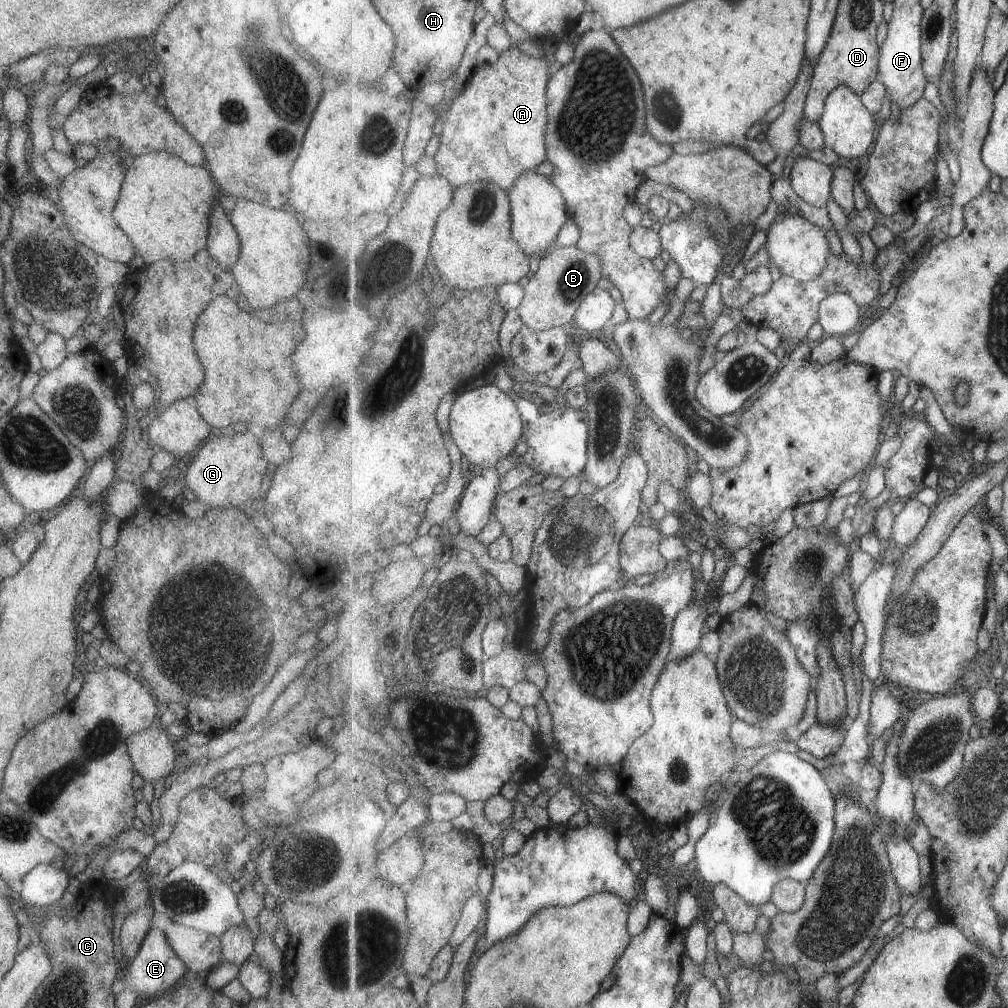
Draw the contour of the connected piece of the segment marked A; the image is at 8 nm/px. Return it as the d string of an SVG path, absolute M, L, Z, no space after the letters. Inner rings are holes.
M510 47L500 54L493 64L478 65L472 71L465 90L451 102L444 115L440 143L435 162L438 174L446 177L457 190L463 184L493 182L503 191L509 192L519 176L533 171L547 159L547 86L549 62L544 57L533 58L521 52L517 47Z

